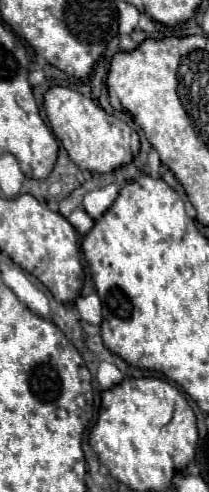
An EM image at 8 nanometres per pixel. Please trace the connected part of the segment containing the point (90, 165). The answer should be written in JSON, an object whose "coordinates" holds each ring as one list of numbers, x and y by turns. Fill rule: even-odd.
{"coordinates":[[55,85,47,89,43,105,53,133,63,143,71,161,79,169,91,173,107,173,111,169,131,163,133,157,137,155,139,151,137,131,131,129,125,121,117,119,115,115,109,115,105,109,101,109,93,99,85,97,83,93,73,91,69,87]]}

